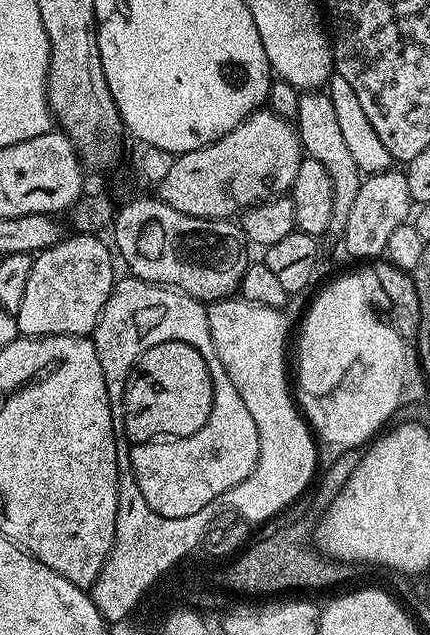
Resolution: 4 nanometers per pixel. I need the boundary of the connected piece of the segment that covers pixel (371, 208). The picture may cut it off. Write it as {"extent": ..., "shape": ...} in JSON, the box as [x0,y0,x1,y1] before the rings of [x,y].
{"extent":[343,174,411,258],"shape":[[[371,174],[362,181],[359,196],[351,208],[351,216],[343,220],[345,250],[353,258],[377,258],[385,254],[388,241],[400,226],[410,221],[411,199],[405,174]]]}

